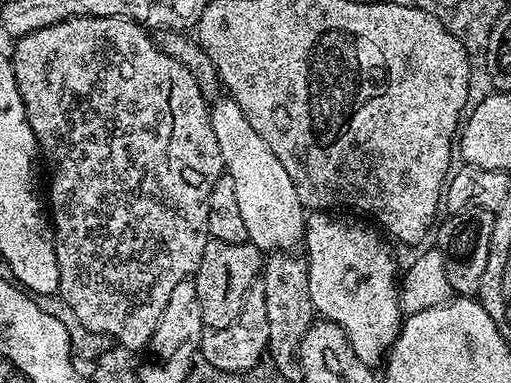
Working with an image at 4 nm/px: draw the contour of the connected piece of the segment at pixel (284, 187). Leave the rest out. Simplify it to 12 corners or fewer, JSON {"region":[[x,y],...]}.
{"region":[[233,97],[212,133],[248,240],[263,253],[303,242],[296,185]]}

